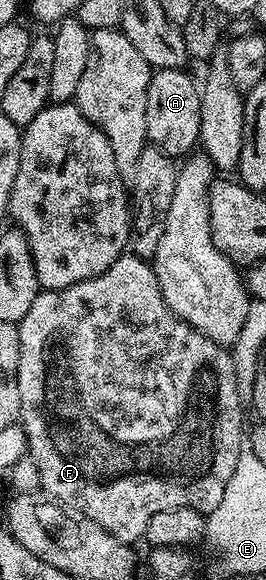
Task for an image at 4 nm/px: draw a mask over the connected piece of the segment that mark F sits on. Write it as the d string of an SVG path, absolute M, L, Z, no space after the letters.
M125 252L120 255L118 260L114 260L114 264L110 264L110 268L106 268L106 272L102 272L90 280L82 280L78 284L70 284L70 288L62 288L61 290L41 289L40 295L34 300L34 304L30 304L30 312L26 312L26 316L22 316L22 320L18 323L18 372L16 373L16 379L18 380L18 400L20 401L18 422L23 429L25 438L28 440L26 454L27 457L34 460L34 464L38 464L40 490L51 501L60 503L61 506L75 512L81 518L89 518L94 524L106 528L106 532L110 532L110 536L114 536L118 540L129 544L136 544L136 541L139 543L146 532L146 524L150 524L150 516L156 515L157 512L166 512L166 508L194 508L206 516L211 514L214 508L218 508L219 502L222 501L222 495L226 493L226 484L230 484L230 476L234 476L234 468L238 464L238 456L246 442L244 410L240 407L242 392L236 383L232 355L220 343L210 340L202 331L194 329L189 322L183 322L181 318L176 317L176 313L166 304L166 300L158 288L158 276L152 268L151 261L138 258L131 252Z

